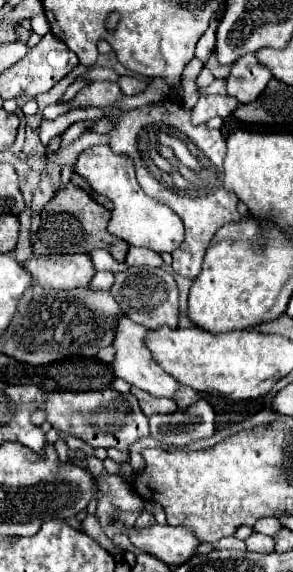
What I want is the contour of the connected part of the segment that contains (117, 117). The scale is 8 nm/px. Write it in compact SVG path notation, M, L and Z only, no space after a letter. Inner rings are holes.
M94 81L80 89L72 101L64 105L50 105L42 111L44 119L56 119L62 113L72 109L98 107L104 111L104 117L114 123L114 129L108 133L110 149L118 155L126 155L134 161L138 183L144 187L144 193L172 207L186 227L184 243L172 251L172 269L188 279L194 279L200 273L202 257L214 237L214 233L226 223L238 223L242 215L236 205L238 199L234 193L222 189L222 161L226 155L226 139L220 129L208 129L206 125L192 123L192 109L180 105L172 97L150 103L146 107L124 111L118 105L122 91L118 83L112 81ZM170 161L178 161L180 169L172 169Z

